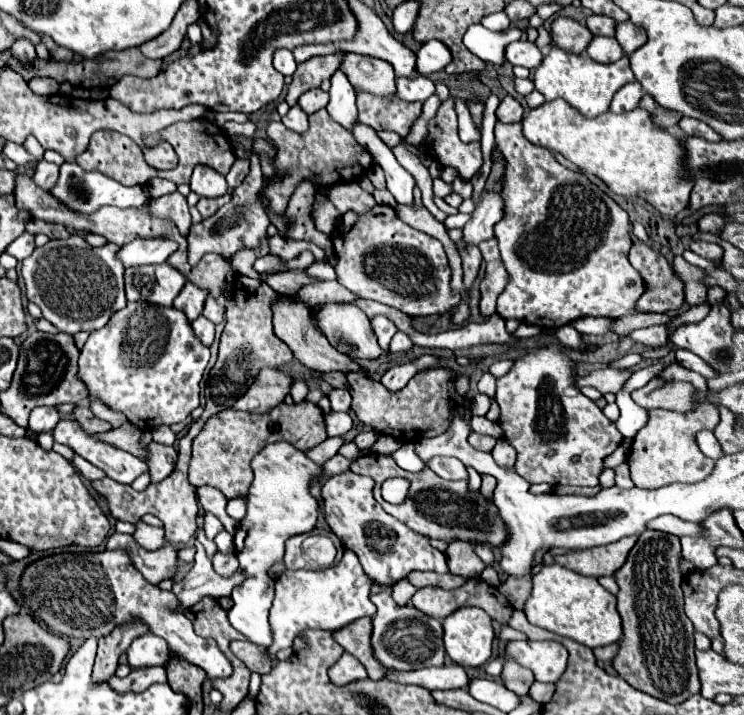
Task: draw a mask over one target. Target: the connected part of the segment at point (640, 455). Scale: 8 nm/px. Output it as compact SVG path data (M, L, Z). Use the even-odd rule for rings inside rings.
M702 402L694 412L668 412L668 410L650 410L646 426L636 434L628 466L630 478L638 488L660 488L672 482L700 482L712 470L714 462L706 458L696 442L696 434L700 430L714 430L720 422L718 408L710 402Z

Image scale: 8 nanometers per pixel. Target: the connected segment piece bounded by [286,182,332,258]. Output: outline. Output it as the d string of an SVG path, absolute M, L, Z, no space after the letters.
M302 182L296 192L292 194L290 198L290 204L288 204L288 210L286 210L286 218L288 218L288 228L286 228L286 234L292 236L292 238L300 238L300 240L310 240L314 244L318 244L324 252L326 252L326 258L332 256L332 242L330 242L330 236L316 230L314 222L312 222L312 202L314 202L314 196L312 194L312 184L310 182Z

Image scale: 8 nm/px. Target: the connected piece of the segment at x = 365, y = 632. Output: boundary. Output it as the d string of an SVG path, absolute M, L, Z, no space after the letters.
M370 618L354 620L354 624L348 624L346 628L340 628L334 632L334 640L352 656L356 656L368 670L368 676L372 680L380 680L384 676L384 666L380 666L372 658L372 648L370 648L370 634L372 634L372 622Z

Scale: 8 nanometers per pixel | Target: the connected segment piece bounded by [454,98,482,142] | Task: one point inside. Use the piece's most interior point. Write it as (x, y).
(469, 132)

